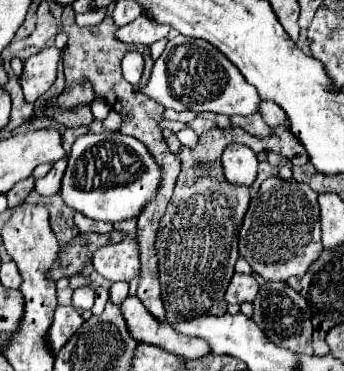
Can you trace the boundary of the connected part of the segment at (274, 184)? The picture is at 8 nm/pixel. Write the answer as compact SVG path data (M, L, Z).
M280 176L266 178L256 198L250 200L250 208L244 216L240 228L240 256L252 266L256 274L260 274L266 280L278 282L278 280L288 280L290 276L306 274L306 270L320 256L320 252L322 252L322 242L320 242L320 218L318 218L318 192L296 180L282 180Z

